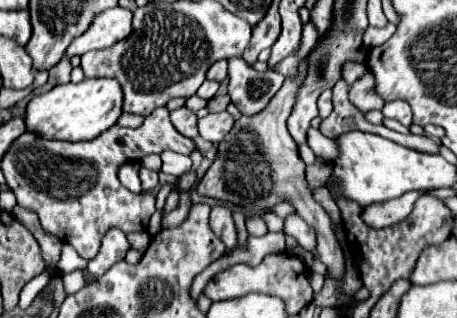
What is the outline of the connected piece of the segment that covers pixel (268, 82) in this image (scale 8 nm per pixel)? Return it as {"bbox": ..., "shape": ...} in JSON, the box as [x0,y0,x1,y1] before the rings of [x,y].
{"bbox":[229,59,285,115],"shape":[[[229,59],[229,97],[239,107],[243,115],[255,115],[271,101],[271,97],[279,91],[285,77],[281,73],[275,73],[267,69],[265,73],[255,71],[251,65],[247,65],[243,59]]]}

